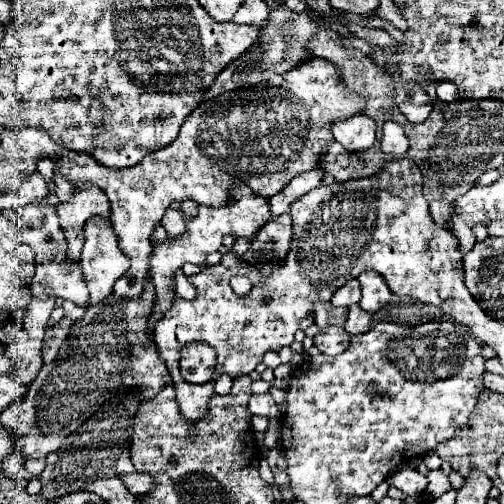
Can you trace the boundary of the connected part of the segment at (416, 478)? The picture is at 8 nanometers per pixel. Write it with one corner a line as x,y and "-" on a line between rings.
403,468
403,470
397,470
389,476
389,482
393,486
397,486
399,490
403,490
407,496
415,496
415,494
423,494
425,488
427,488
427,478
417,472
417,470
411,470
411,468

